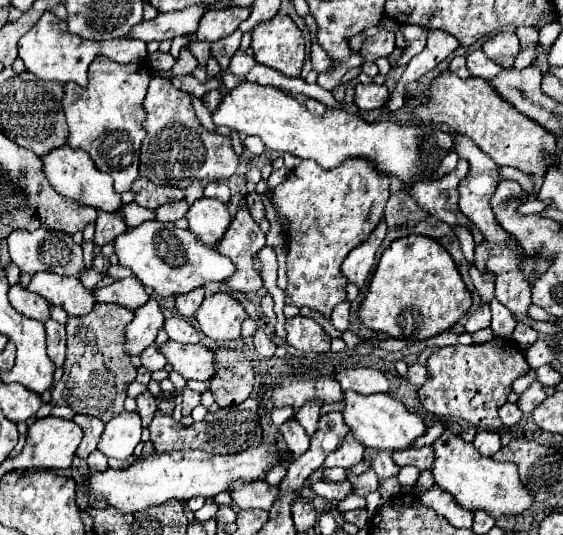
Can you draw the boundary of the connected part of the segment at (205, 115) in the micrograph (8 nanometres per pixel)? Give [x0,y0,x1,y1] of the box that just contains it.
[192,96,215,130]

